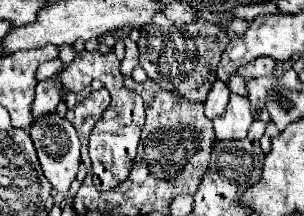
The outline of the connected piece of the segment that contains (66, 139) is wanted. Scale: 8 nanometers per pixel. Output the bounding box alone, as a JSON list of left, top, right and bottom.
[29,114,81,196]

